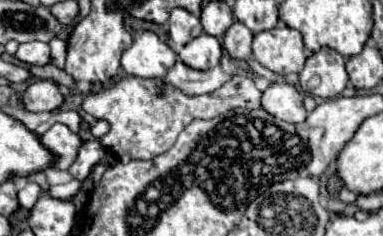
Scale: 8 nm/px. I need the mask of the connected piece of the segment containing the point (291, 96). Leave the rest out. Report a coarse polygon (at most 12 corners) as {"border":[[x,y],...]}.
{"border":[[287,82],[263,92],[263,108],[285,122],[307,118],[303,94]]}

